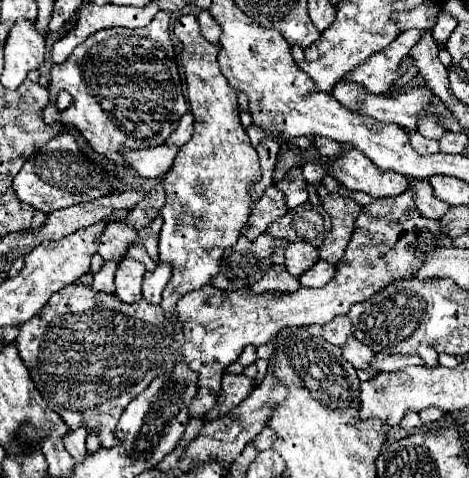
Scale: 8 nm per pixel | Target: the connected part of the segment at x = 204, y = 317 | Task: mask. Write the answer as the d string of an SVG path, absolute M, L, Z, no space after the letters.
M406 189L402 195L396 197L374 199L370 205L362 209L348 245L350 257L336 265L334 277L320 289L300 287L294 293L254 293L250 289L222 291L214 285L206 285L198 291L186 293L176 305L180 319L168 321L160 305L152 305L146 301L128 305L122 303L116 295L94 293L90 287L74 283L54 293L50 301L42 307L42 313L34 315L30 321L26 321L26 325L22 325L22 329L18 331L16 347L38 391L42 393L48 405L54 405L54 411L66 421L66 425L70 429L78 429L82 425L88 431L100 429L100 443L104 447L110 447L118 443L118 439L114 437L114 429L124 407L130 403L130 397L142 393L146 389L146 383L152 381L152 377L170 371L178 361L178 353L180 361L184 361L200 377L198 393L190 405L190 417L200 419L208 409L216 405L224 369L240 357L246 345L258 347L262 343L272 341L272 337L282 327L314 323L322 325L334 319L336 315L346 315L352 305L368 301L368 297L374 297L374 293L386 289L396 281L410 279L410 273L416 273L418 265L422 265L422 261L418 261L418 253L410 253L410 249L434 249L434 245L438 245L440 239L446 239L440 221L430 221L428 217L422 217L422 213L418 213L418 207L414 205L414 191Z

